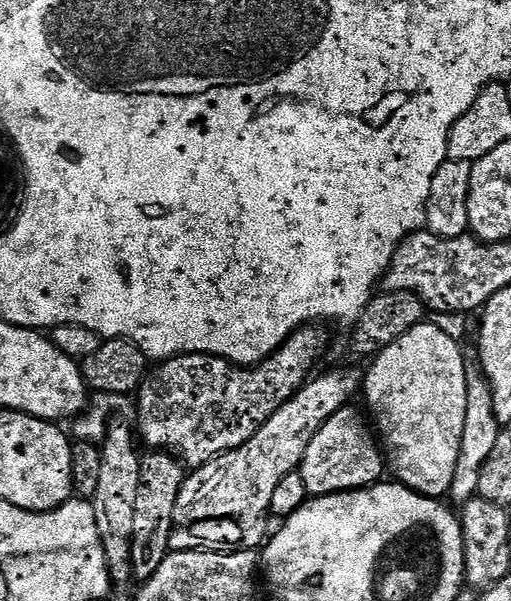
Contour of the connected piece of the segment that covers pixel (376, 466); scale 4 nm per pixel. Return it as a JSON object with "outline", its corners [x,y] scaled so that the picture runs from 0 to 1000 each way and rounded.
{"outline":[[[683,672],[646,692],[614,732],[607,732],[607,745],[599,745],[599,759],[587,767],[585,787],[603,825],[611,829],[671,822],[675,815],[708,815],[738,807],[753,794],[755,762],[740,740],[738,724],[724,714],[716,696],[712,704],[710,692],[693,677]]]}

